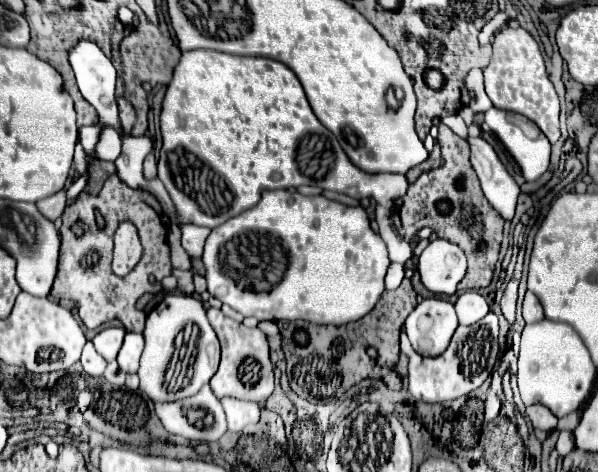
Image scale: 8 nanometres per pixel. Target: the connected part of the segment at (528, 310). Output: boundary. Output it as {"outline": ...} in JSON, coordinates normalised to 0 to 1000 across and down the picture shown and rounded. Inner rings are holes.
{"outline":[[[883,614],[880,627],[876,627],[876,640],[873,640],[873,669],[880,678],[880,686],[890,686],[890,682],[903,682],[910,674],[910,657],[906,657],[906,644],[900,640],[900,631]]]}

